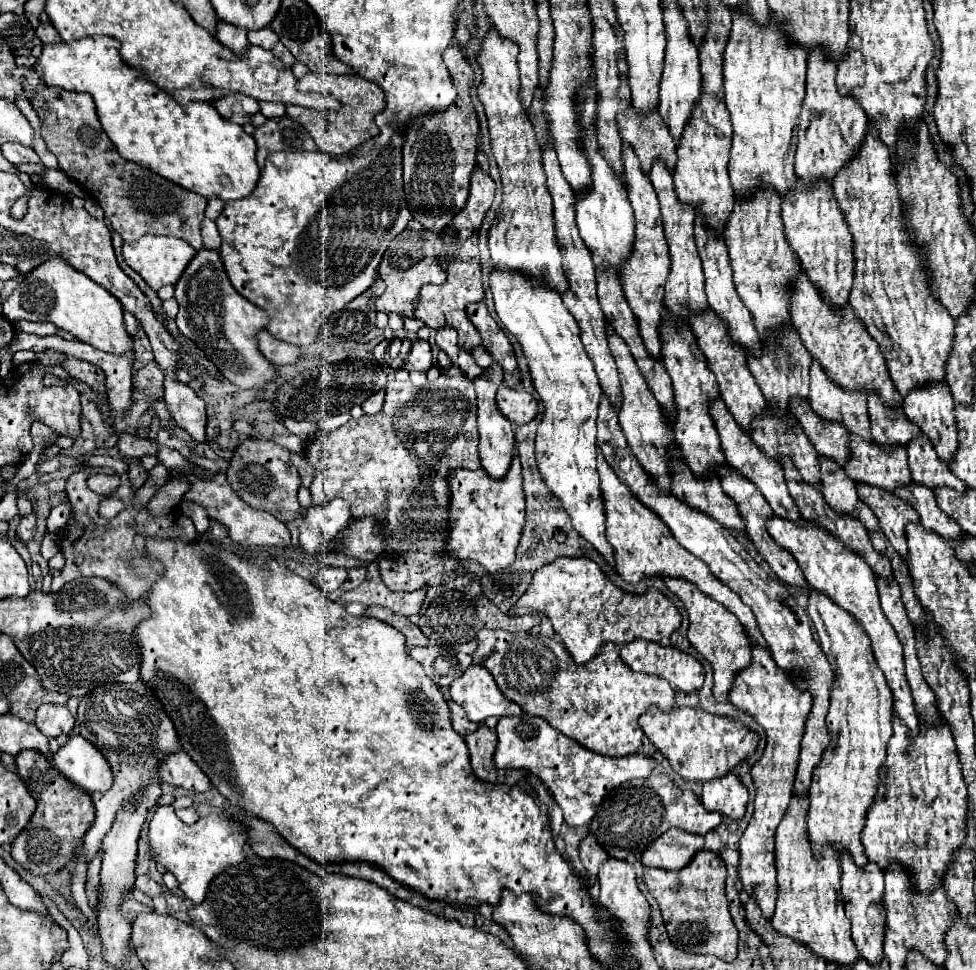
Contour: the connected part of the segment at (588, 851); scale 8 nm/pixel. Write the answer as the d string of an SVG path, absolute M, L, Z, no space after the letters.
M589 834L589 836L581 842L579 856L581 856L581 862L583 862L585 870L587 870L587 878L585 878L585 880L587 880L587 886L595 886L595 884L597 884L597 872L599 872L603 860L609 858L607 852L605 852L605 850L599 846L599 842Z

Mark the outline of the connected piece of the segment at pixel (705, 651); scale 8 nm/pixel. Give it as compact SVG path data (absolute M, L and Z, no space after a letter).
M663 578L667 588L683 600L687 614L689 614L689 632L687 638L693 644L693 648L711 662L713 666L713 676L715 676L715 686L713 686L713 694L715 700L725 702L733 676L745 668L751 662L751 648L747 642L747 636L741 628L741 622L737 620L737 616L733 616L725 606L713 602L713 598L705 596L695 584L689 584L689 580L673 580L673 578Z

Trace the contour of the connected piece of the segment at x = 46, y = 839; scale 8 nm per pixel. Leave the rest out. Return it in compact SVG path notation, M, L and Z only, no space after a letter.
M23 750L15 758L19 776L23 778L27 790L37 802L37 810L33 812L25 830L13 840L11 856L31 874L49 874L65 868L73 856L79 852L81 838L85 830L93 824L95 808L89 794L79 792L69 780L61 778L61 774L49 764L49 758L35 750Z

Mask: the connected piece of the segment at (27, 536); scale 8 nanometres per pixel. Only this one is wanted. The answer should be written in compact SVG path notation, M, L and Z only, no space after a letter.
M31 514L27 518L21 518L21 522L17 526L17 536L23 542L29 542L33 538L33 532L35 532L35 514Z

